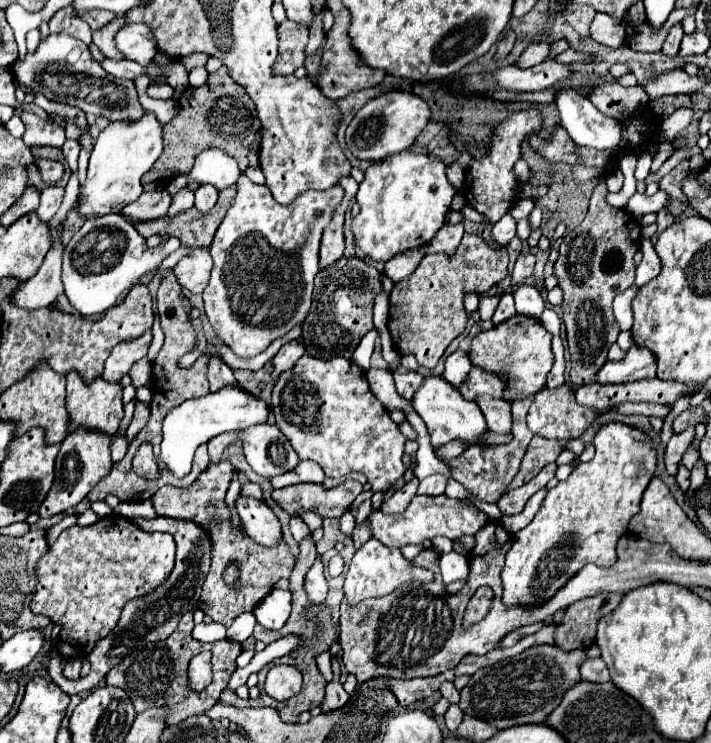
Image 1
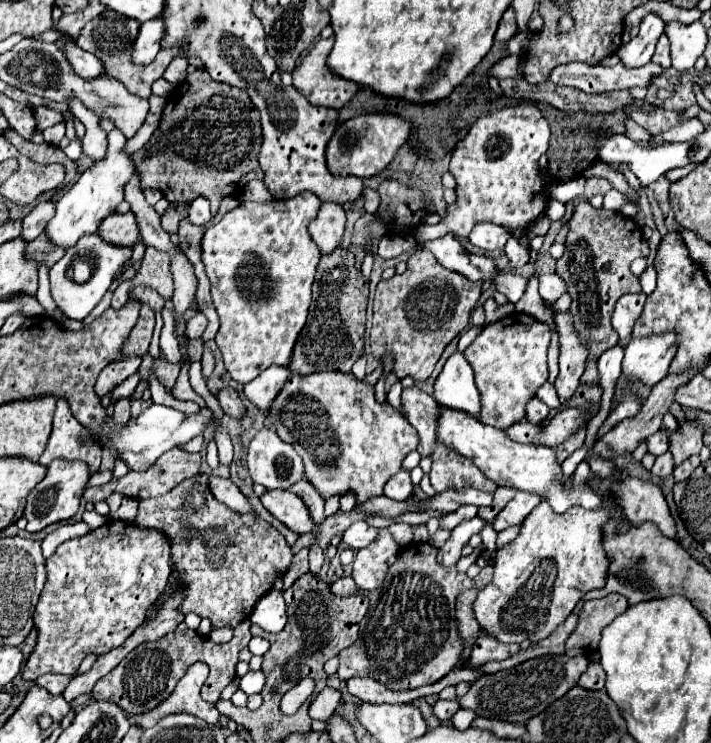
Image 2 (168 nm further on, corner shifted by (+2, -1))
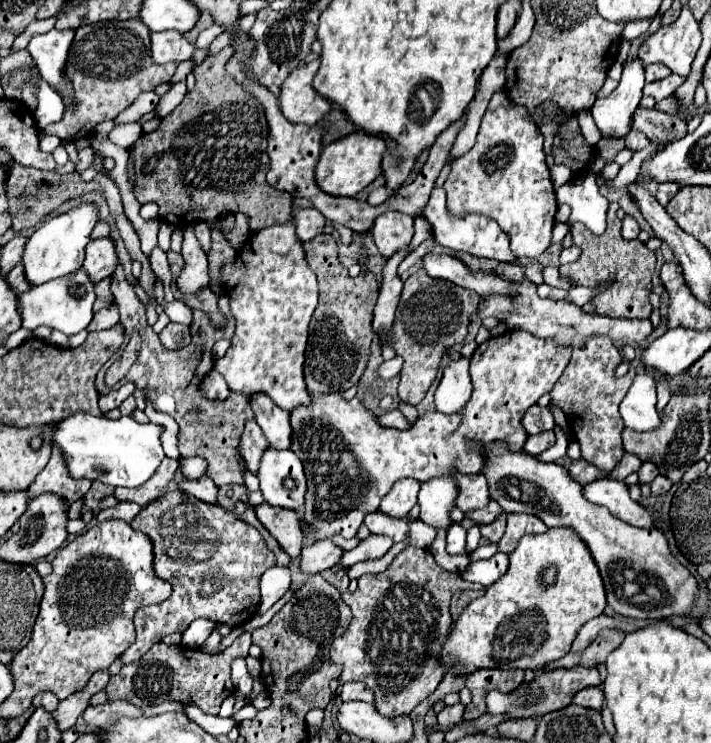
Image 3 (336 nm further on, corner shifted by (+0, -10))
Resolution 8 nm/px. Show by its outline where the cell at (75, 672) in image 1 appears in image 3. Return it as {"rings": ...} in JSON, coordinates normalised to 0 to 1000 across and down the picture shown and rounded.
{"rings":[[[56,933],[56,935],[48,938],[48,946],[45,946],[45,949],[48,949],[48,952],[59,952],[59,954],[65,954],[68,960],[73,960],[76,952],[82,949],[82,941],[79,941],[79,935],[73,935],[73,933]]]}

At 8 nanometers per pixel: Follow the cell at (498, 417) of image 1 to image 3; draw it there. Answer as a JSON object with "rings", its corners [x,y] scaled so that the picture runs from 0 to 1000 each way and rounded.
{"rings":[[[647,480],[644,486],[633,486],[633,491],[624,494],[624,507],[610,532],[616,553],[641,556],[653,550],[653,542],[658,542],[664,529],[658,491],[661,486],[655,480]]]}

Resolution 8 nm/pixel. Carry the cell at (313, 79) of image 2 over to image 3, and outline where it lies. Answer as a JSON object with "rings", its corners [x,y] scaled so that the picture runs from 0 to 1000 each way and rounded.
{"rings":[[[442,79],[425,90],[416,90],[394,114],[391,141],[408,166],[444,168],[464,149],[464,139],[439,120],[439,106],[447,87],[450,82]]]}

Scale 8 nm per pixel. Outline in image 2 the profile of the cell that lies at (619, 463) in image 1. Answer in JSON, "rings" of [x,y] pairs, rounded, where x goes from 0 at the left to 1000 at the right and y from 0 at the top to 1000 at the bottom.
{"rings":[[[869,630],[861,641],[855,643],[827,643],[827,654],[833,657],[835,665],[847,670],[844,684],[838,686],[824,686],[816,681],[805,681],[793,692],[779,692],[774,681],[765,678],[765,673],[748,686],[748,692],[737,700],[729,721],[723,729],[706,735],[698,740],[698,754],[695,754],[695,778],[684,794],[672,797],[672,805],[667,810],[667,829],[672,840],[695,859],[703,864],[729,864],[734,867],[737,861],[745,861],[748,867],[765,861],[813,813],[813,808],[835,791],[847,791],[855,778],[855,764],[858,754],[850,740],[850,705],[861,697],[872,705],[872,716],[883,713],[883,700],[875,689],[875,684],[866,678],[864,668],[858,665],[858,657],[869,651],[880,641],[878,630]]]}

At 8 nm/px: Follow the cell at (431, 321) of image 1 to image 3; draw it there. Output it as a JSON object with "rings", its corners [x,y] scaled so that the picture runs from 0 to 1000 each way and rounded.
{"rings":[[[588,362],[579,373],[571,376],[549,454],[549,464],[554,467],[554,472],[568,480],[568,494],[563,502],[565,510],[560,521],[563,540],[588,545],[596,537],[613,507],[624,472],[653,459],[658,429],[669,419],[672,408],[675,397],[669,392],[644,386],[624,376],[608,376],[599,370],[596,362]]]}

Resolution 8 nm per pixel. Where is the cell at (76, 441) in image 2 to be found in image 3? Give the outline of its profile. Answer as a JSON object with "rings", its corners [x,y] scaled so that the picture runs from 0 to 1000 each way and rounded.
{"rings":[[[73,607],[73,615],[62,634],[48,645],[48,650],[39,655],[39,672],[48,672],[59,664],[76,664],[87,669],[96,682],[115,672],[129,650],[124,645],[101,645],[96,639],[96,631],[90,629],[90,618],[84,618],[84,607]]]}

